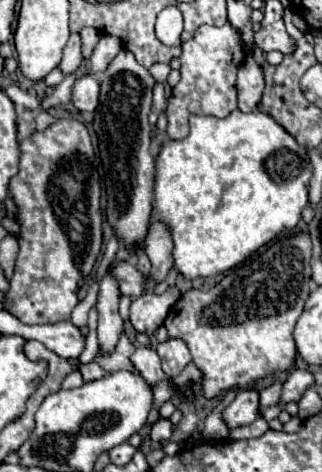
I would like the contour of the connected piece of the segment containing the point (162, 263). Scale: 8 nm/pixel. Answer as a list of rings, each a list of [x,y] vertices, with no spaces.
[[[153,220],[149,226],[149,234],[145,240],[145,254],[153,264],[151,278],[159,284],[173,268],[173,254],[169,252],[169,236],[161,232],[161,224],[157,224],[157,220]]]

